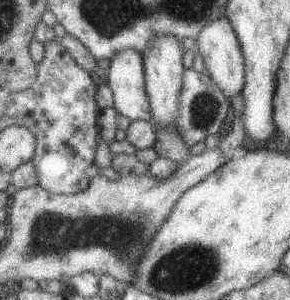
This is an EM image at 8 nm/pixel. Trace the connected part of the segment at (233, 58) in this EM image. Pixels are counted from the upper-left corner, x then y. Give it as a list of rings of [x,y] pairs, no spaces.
[[[220,16],[205,25],[196,39],[195,49],[204,59],[209,75],[214,83],[224,92],[228,99],[241,93],[245,84],[245,59],[235,29],[226,16]]]

